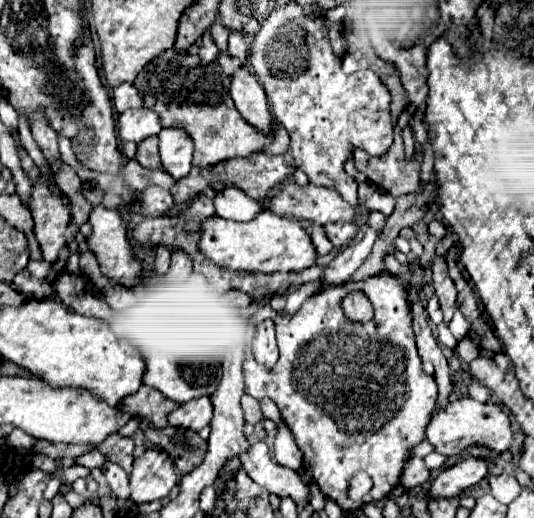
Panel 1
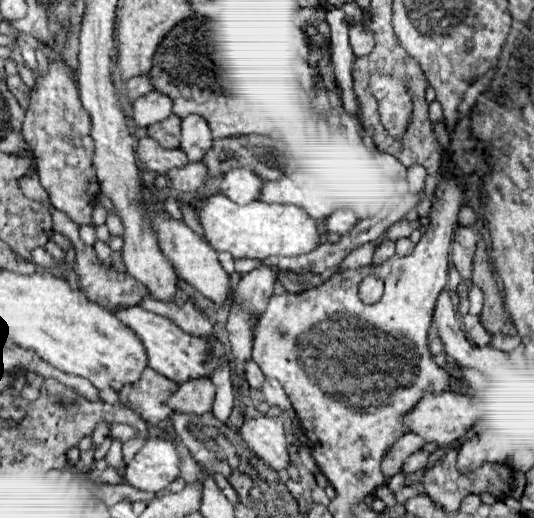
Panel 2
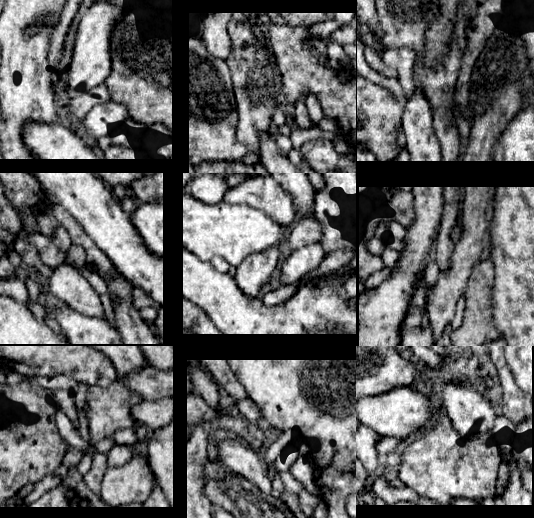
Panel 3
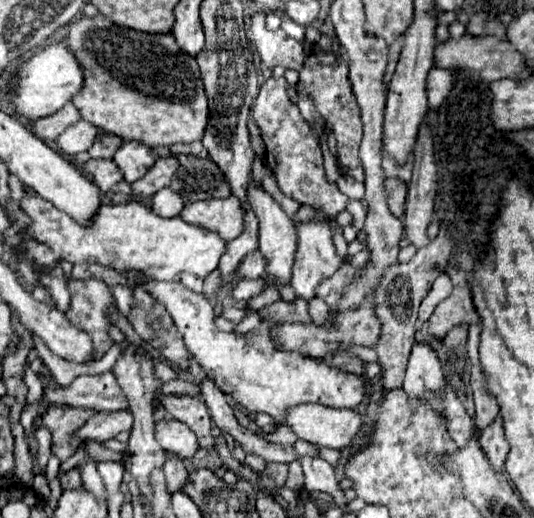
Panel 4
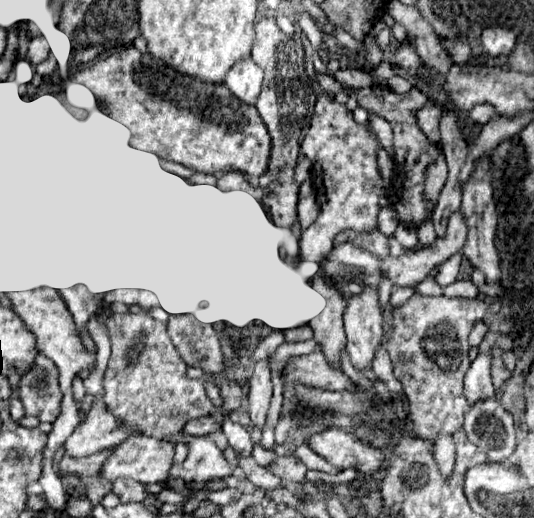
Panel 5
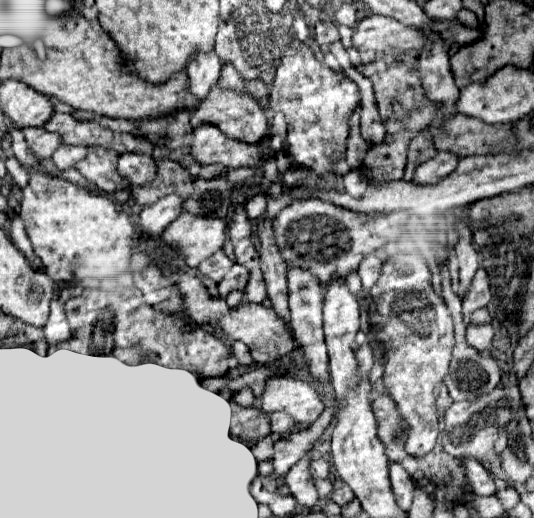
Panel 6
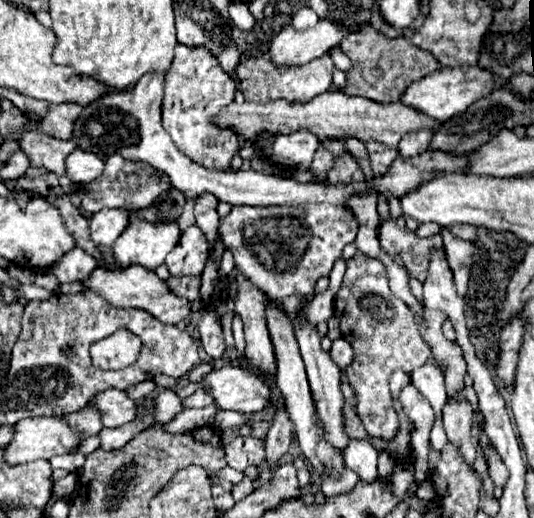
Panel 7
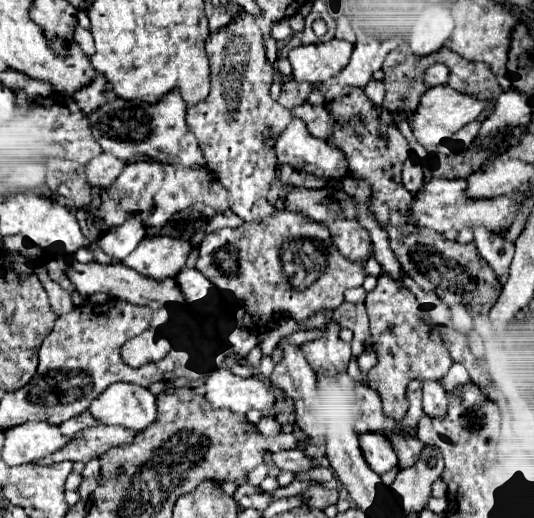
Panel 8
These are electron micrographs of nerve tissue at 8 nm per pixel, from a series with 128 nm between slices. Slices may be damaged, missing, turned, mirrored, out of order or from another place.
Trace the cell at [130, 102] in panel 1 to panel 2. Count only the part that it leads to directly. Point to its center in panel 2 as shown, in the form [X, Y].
[139, 86]

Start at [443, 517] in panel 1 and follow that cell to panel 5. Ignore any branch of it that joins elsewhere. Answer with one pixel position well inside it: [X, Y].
[413, 488]

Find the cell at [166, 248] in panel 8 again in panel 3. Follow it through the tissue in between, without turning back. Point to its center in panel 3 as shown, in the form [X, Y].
[265, 193]

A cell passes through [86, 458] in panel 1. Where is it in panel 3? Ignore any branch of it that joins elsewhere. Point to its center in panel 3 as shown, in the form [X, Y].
[124, 437]

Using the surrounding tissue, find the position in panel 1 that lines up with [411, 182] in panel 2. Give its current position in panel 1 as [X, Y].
[389, 192]

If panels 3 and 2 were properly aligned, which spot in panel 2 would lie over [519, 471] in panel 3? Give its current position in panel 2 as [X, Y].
[533, 479]

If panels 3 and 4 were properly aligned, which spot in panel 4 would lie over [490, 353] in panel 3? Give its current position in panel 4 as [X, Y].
[461, 378]

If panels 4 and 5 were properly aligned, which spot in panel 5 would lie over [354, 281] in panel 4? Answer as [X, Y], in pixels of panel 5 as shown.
[405, 318]

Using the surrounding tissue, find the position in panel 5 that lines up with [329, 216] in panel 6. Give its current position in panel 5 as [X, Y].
[356, 258]

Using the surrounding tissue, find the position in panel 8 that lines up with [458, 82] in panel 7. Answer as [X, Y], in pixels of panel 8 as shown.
[495, 93]

